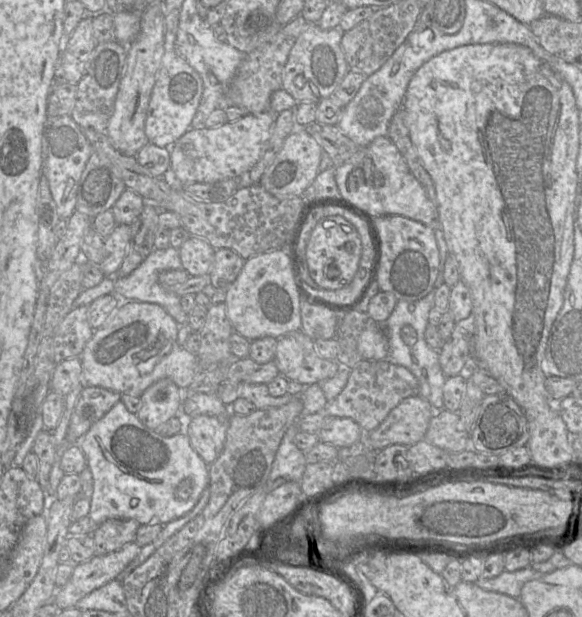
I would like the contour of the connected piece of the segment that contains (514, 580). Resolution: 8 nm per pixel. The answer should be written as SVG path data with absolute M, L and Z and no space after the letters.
M531 566L513 572L503 571L490 579L479 578L475 584L485 591L497 592L512 598L519 598L523 585L542 576Z

